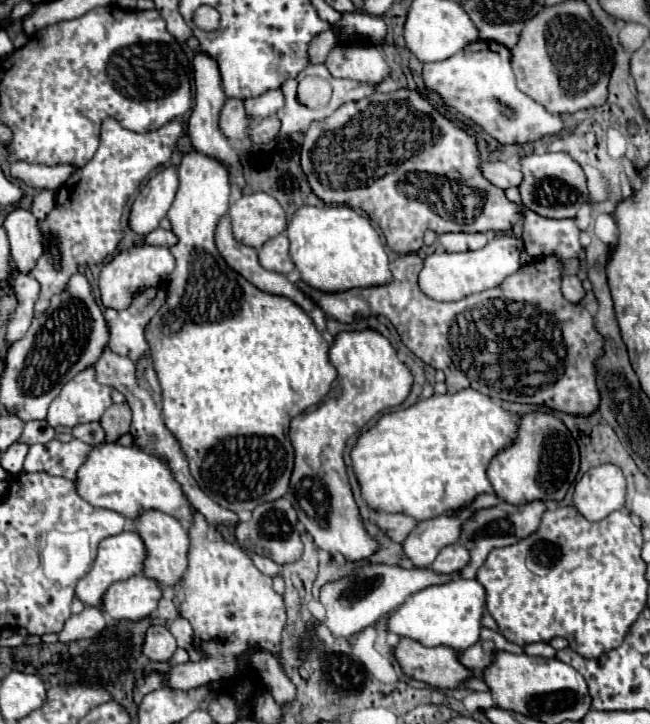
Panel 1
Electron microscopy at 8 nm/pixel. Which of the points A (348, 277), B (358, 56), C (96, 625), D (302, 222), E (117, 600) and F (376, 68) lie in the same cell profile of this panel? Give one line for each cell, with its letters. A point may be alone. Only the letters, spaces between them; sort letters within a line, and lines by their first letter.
A D
B F
C
E

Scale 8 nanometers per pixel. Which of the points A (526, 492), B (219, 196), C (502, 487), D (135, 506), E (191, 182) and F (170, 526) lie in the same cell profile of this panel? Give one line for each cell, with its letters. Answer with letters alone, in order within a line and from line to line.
A C
B E
D
F

